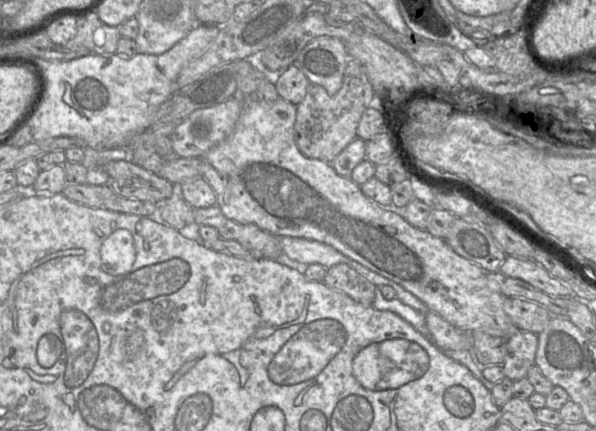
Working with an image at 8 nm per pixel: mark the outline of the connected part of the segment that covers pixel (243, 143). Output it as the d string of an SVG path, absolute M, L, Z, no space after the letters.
M255 98L244 99L242 112L232 133L223 142L198 157L200 163L200 176L202 176L214 190L217 197L216 205L227 218L241 224L254 224L274 236L302 237L331 245L366 268L398 283L419 298L426 305L428 311L437 313L451 325L461 330L467 332L480 330L498 337L509 337L515 331L519 331L504 312L503 305L506 297L500 292L492 289L487 281L487 272L490 271L484 270L479 265L455 253L444 239L436 237L426 230L421 230L412 226L404 219L397 209L394 209L393 207L383 207L368 198L363 194L359 185L353 182L351 178L340 176L330 163L323 162L319 159L309 158L302 154L298 149L295 140L296 115L297 106L281 98L272 104L259 102Z

